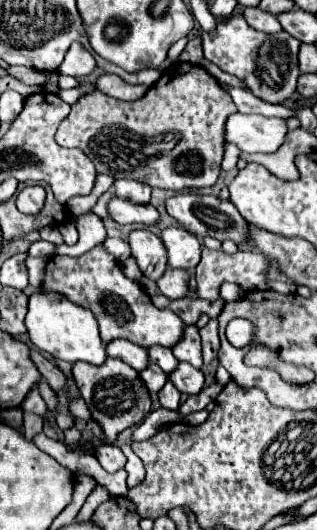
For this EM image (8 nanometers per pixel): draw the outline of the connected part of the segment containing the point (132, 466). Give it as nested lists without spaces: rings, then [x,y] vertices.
[[[128,443],[120,445],[120,449],[122,449],[122,453],[126,455],[126,465],[124,465],[124,469],[126,469],[126,473],[128,473],[128,487],[136,487],[136,485],[140,485],[140,483],[144,481],[144,465],[142,465],[142,461],[136,457],[136,453],[130,449]]]

